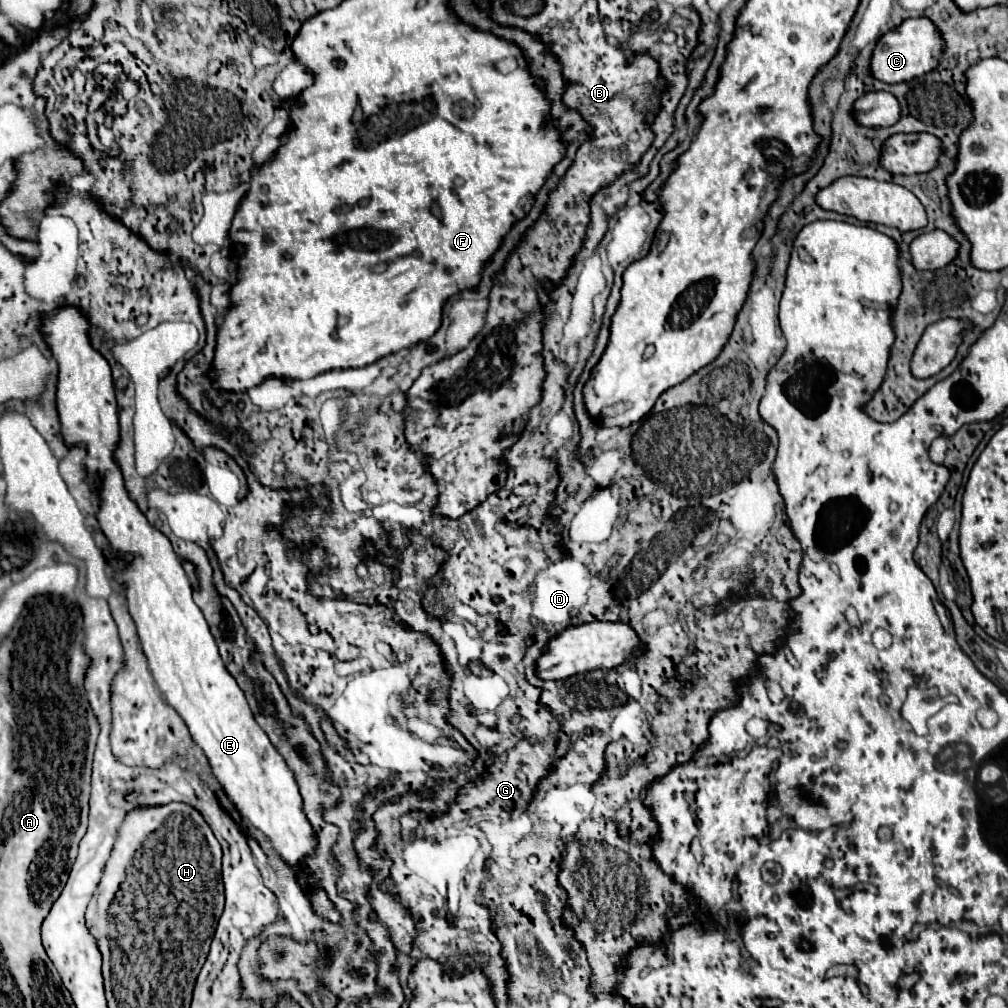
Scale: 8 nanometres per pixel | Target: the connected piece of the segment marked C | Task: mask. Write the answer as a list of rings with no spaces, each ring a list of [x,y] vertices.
[[[922,16],[922,18],[914,18],[914,20],[904,20],[898,28],[884,34],[880,38],[878,46],[874,48],[872,74],[878,80],[888,82],[888,84],[910,82],[914,78],[920,78],[924,74],[936,70],[942,52],[944,52],[942,32],[938,30],[938,26],[930,18]]]

